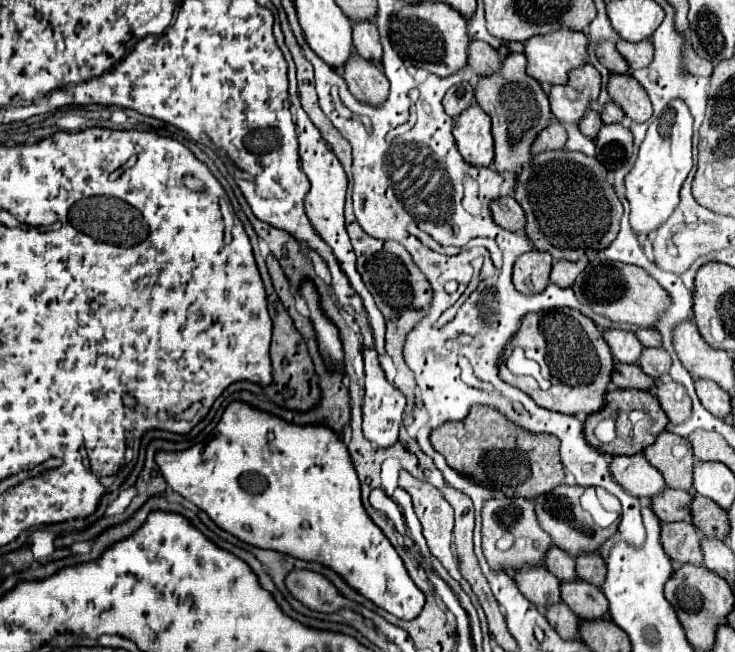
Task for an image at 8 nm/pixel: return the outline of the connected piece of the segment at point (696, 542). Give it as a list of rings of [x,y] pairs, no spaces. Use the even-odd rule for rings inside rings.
[[[670,522],[660,526],[660,542],[668,558],[682,566],[694,564],[702,566],[702,550],[700,550],[700,534],[694,530],[690,522]]]

